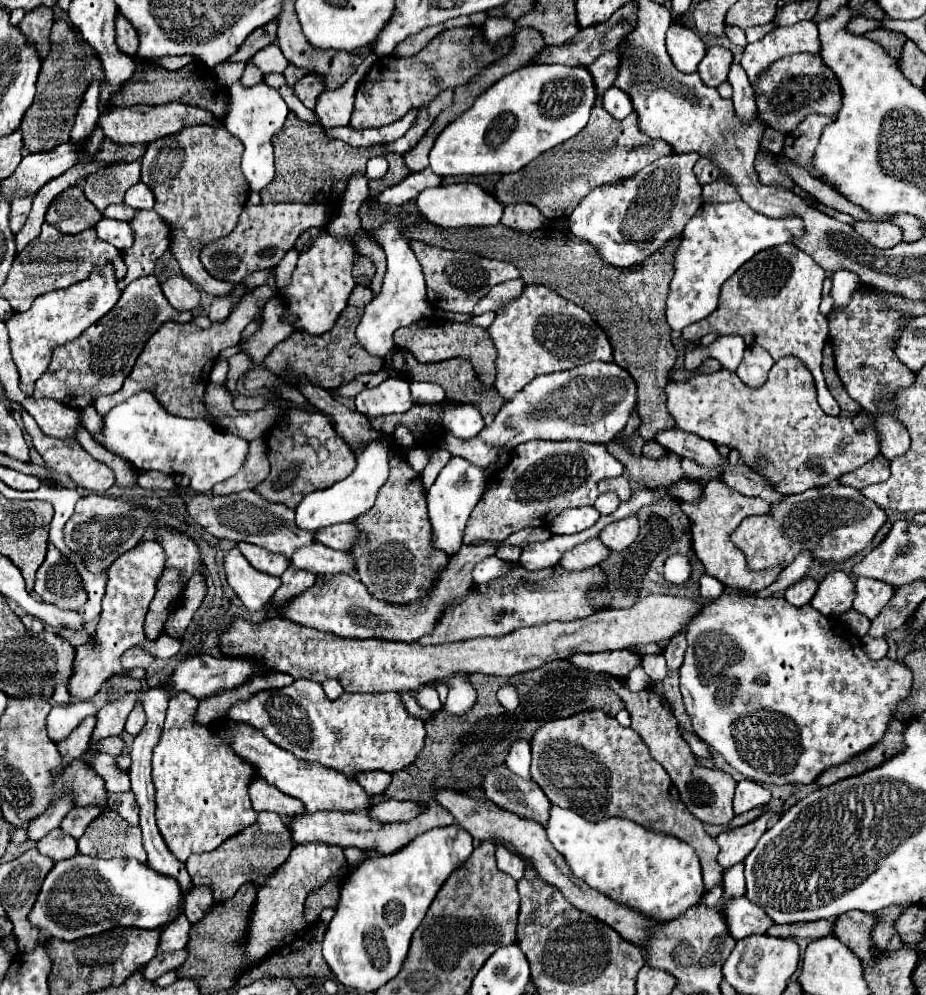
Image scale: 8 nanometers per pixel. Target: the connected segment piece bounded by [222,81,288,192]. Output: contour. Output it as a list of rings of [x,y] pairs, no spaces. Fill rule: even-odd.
[[[264,81],[250,88],[242,88],[236,82],[228,88],[228,110],[226,116],[222,118],[222,124],[228,126],[226,130],[230,130],[244,144],[242,172],[252,192],[262,192],[266,184],[274,178],[272,136],[282,130],[286,116],[288,116],[288,106],[282,102],[282,96],[274,88],[268,88]]]

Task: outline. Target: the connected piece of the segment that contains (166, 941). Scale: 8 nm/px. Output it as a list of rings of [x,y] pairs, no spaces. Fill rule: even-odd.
[[[180,914],[174,922],[170,922],[170,926],[164,928],[162,936],[160,936],[160,950],[162,952],[174,952],[174,950],[182,950],[186,948],[188,940],[190,940],[190,920]]]

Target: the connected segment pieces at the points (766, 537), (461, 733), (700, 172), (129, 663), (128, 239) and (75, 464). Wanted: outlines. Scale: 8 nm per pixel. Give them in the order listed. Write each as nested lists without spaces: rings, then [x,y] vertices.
[[[832,484],[824,488],[810,488],[802,494],[790,494],[780,504],[774,504],[770,514],[746,518],[732,534],[732,542],[746,554],[752,570],[790,564],[802,550],[810,550],[818,560],[840,562],[868,548],[886,518],[886,512],[864,498],[860,490],[844,484]]]
[[[568,662],[544,664],[536,670],[512,676],[508,682],[518,690],[520,698],[516,712],[510,714],[496,702],[496,692],[502,686],[494,686],[494,676],[474,674],[472,684],[478,684],[478,700],[472,710],[462,716],[434,716],[432,724],[426,724],[428,734],[422,754],[418,754],[416,762],[406,770],[392,774],[392,784],[384,792],[384,798],[414,800],[420,806],[428,806],[440,790],[468,792],[472,788],[482,788],[486,772],[504,764],[510,746],[518,740],[530,742],[544,722],[574,716],[584,710],[604,710],[608,716],[616,716],[624,708],[624,702],[610,692],[602,674],[578,670]]]
[[[699,158],[693,170],[702,186],[718,178],[718,166],[714,166],[714,162],[706,162],[706,158]]]
[[[130,648],[130,650],[126,650],[126,652],[122,654],[120,663],[124,670],[126,670],[126,668],[130,670],[130,668],[136,668],[136,666],[148,668],[152,660],[154,660],[154,658],[152,658],[150,654],[146,654],[144,650],[140,650],[140,648]]]
[[[102,218],[98,224],[96,224],[96,232],[98,232],[98,238],[102,238],[104,242],[116,246],[120,252],[128,250],[134,242],[132,238],[132,228],[128,222],[122,222],[122,220],[110,220],[110,218]]]
[[[22,410],[22,418],[24,418],[24,426],[26,426],[28,434],[30,434],[32,440],[34,440],[34,448],[40,452],[40,456],[44,458],[46,468],[48,468],[50,472],[66,474],[66,476],[70,476],[78,486],[82,486],[82,488],[86,488],[86,490],[90,490],[90,492],[98,492],[98,494],[104,494],[104,492],[114,484],[114,474],[112,474],[112,470],[110,470],[106,464],[94,460],[94,458],[92,458],[84,448],[80,448],[76,442],[44,436],[42,430],[38,428],[36,420],[34,420],[28,412],[24,412],[24,410]]]

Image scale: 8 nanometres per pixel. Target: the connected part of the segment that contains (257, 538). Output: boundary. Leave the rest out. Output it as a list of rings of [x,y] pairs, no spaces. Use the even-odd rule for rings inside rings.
[[[244,490],[238,494],[228,496],[208,496],[208,494],[196,494],[196,496],[184,496],[188,514],[212,536],[226,538],[232,542],[250,542],[258,544],[274,554],[282,554],[288,560],[292,560],[292,554],[302,548],[316,542],[312,530],[302,530],[294,524],[294,510],[284,504],[272,504],[264,498],[260,498],[254,490]]]

